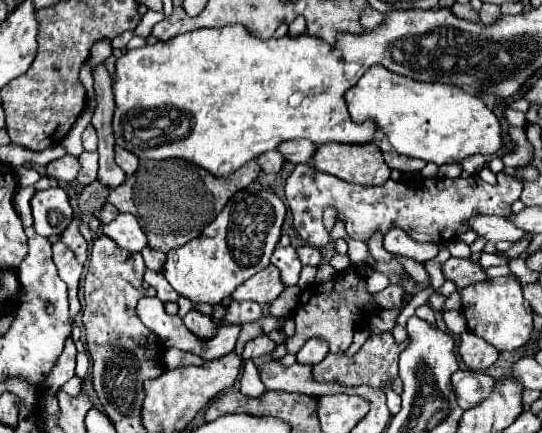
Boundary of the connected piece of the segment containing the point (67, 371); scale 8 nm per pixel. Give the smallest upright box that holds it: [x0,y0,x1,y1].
[43,336,75,394]

